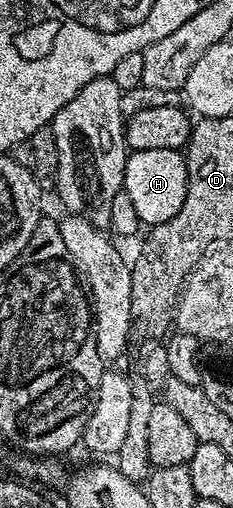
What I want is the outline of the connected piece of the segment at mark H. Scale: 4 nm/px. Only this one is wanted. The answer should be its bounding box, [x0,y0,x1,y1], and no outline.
[122,148,188,228]

